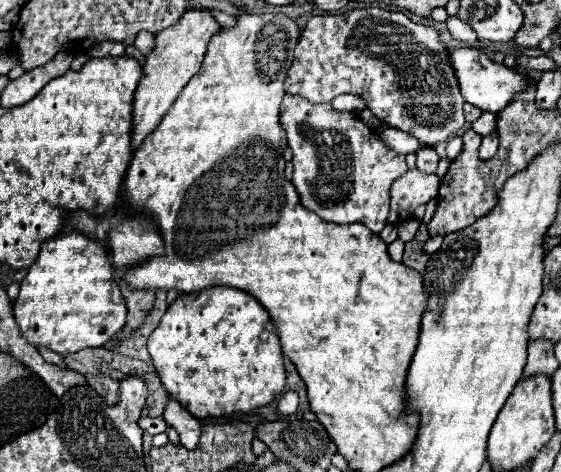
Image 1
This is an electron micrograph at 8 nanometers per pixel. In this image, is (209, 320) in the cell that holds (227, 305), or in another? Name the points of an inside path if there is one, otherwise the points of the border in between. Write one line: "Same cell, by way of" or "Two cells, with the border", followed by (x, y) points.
Same cell, by way of (218, 311)

